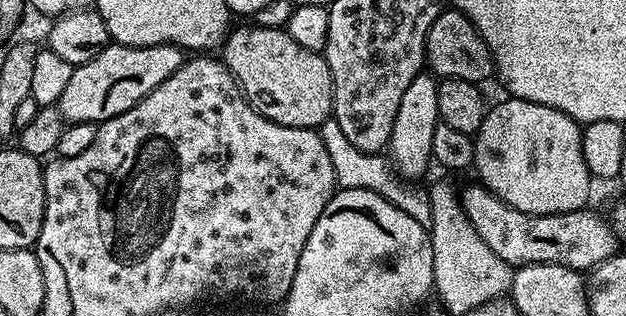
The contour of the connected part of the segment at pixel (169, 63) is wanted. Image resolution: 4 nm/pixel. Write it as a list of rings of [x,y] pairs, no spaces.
[[[107,44],[96,58],[77,65],[57,106],[72,124],[98,124],[132,110],[160,82],[170,77],[184,63],[184,52],[177,44],[157,44],[147,48],[129,48],[126,44]]]

